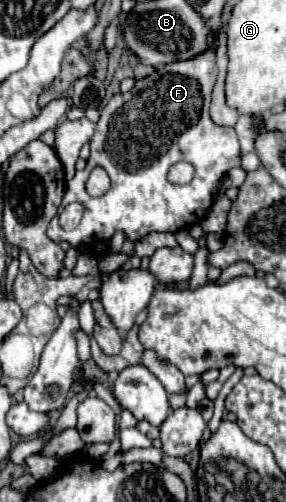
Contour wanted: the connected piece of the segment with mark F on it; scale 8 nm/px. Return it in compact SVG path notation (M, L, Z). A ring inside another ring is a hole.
M209 32L209 50L205 54L197 54L197 58L181 60L181 62L171 62L161 68L157 68L151 76L145 76L143 80L137 80L135 86L125 92L125 94L115 94L107 106L101 110L101 118L95 126L95 134L91 138L91 156L87 160L87 166L67 182L67 190L63 196L61 208L65 208L71 202L79 202L85 212L81 218L81 224L75 230L65 232L59 226L59 218L55 216L49 222L47 236L53 242L69 242L73 248L87 248L91 256L101 258L109 252L109 242L117 230L125 234L127 240L137 242L143 236L151 232L179 232L185 230L193 224L199 224L207 210L213 204L215 194L219 192L219 182L221 178L235 166L239 166L239 140L233 128L227 126L217 126L213 124L209 116L209 106L211 106L211 90L217 80L217 64L215 64L215 48L217 48L217 32ZM175 162L189 162L195 168L195 176L189 184L177 186L167 180L167 170ZM101 166L109 172L111 178L111 188L107 194L93 198L85 190L85 182L89 172Z

